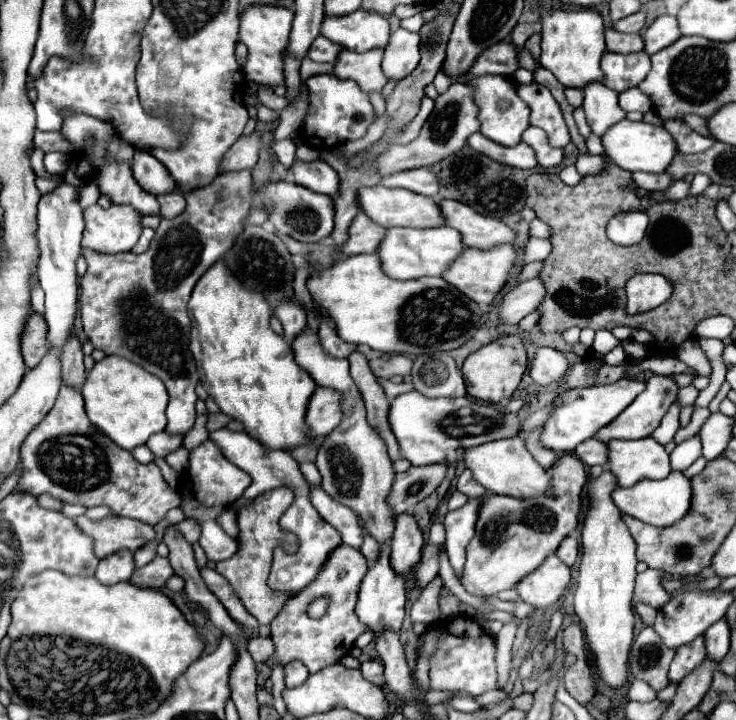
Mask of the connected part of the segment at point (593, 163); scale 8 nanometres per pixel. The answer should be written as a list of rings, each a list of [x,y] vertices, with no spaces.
[[[590,153],[579,154],[575,166],[582,176],[597,175],[605,167],[604,158]]]

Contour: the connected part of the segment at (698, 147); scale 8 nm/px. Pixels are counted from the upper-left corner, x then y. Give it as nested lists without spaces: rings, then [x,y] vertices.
[[[665,121],[665,129],[673,135],[677,149],[681,153],[701,153],[701,151],[707,151],[715,143],[711,137],[703,137],[703,135],[695,133],[683,121]]]

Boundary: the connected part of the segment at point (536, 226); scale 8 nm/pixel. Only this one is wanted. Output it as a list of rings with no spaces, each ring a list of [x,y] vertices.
[[[533,219],[533,221],[531,221],[531,237],[543,237],[543,239],[549,239],[549,235],[551,235],[549,229],[551,229],[551,227],[545,225],[545,223],[541,223],[539,219]]]

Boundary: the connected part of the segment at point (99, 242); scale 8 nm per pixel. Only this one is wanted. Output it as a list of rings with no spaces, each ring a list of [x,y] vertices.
[[[93,205],[85,211],[81,245],[97,253],[131,251],[143,229],[139,219],[141,215],[129,209],[129,205],[111,205],[109,209]]]

